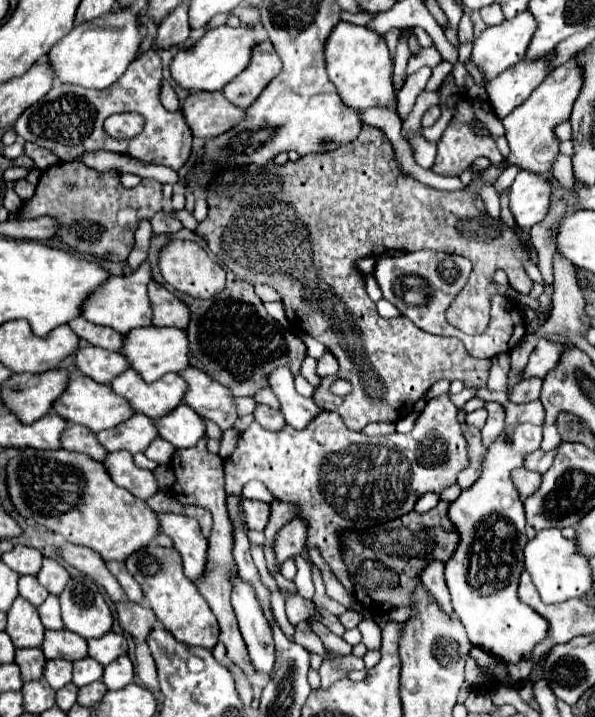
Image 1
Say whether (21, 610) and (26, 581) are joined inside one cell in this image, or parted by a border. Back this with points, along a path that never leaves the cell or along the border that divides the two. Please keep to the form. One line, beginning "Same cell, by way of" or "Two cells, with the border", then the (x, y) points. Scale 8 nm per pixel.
Two cells, with the border (19, 595), (25, 598), (25, 600), (31, 602), (33, 606), (38, 607)

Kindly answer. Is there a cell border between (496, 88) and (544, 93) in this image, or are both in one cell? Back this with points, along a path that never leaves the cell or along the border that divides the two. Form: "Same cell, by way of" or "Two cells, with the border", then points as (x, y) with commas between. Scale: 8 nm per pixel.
Two cells, with the border (502, 121), (503, 118), (511, 115), (515, 108), (518, 108), (531, 96), (535, 88), (548, 76), (548, 73)

